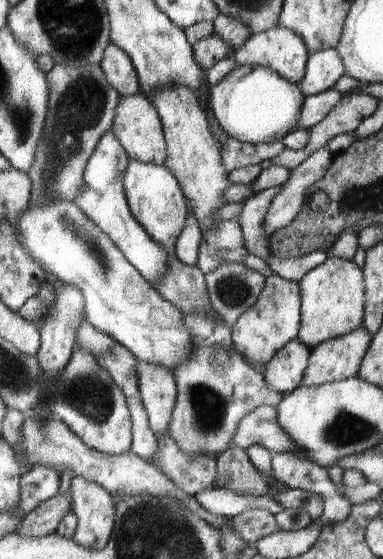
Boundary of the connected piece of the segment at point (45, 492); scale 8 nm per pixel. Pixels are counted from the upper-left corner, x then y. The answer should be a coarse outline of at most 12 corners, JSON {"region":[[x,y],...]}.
{"region":[[35,466],[19,480],[21,518],[58,492],[60,476]]}

